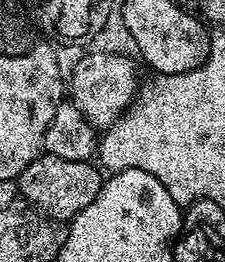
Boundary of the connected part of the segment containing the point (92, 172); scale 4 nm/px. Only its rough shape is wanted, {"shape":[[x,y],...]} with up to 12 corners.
{"shape":[[41,155],[18,179],[21,198],[57,223],[94,203],[92,161]]}

